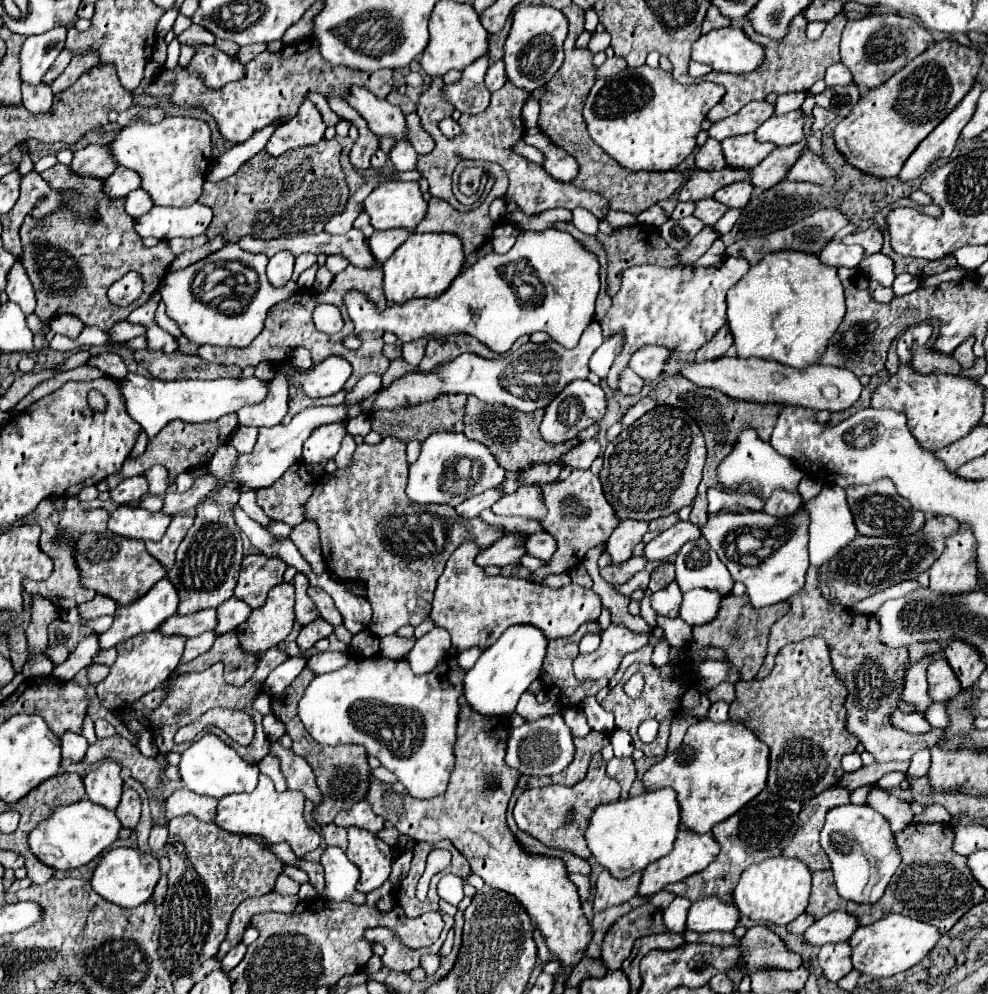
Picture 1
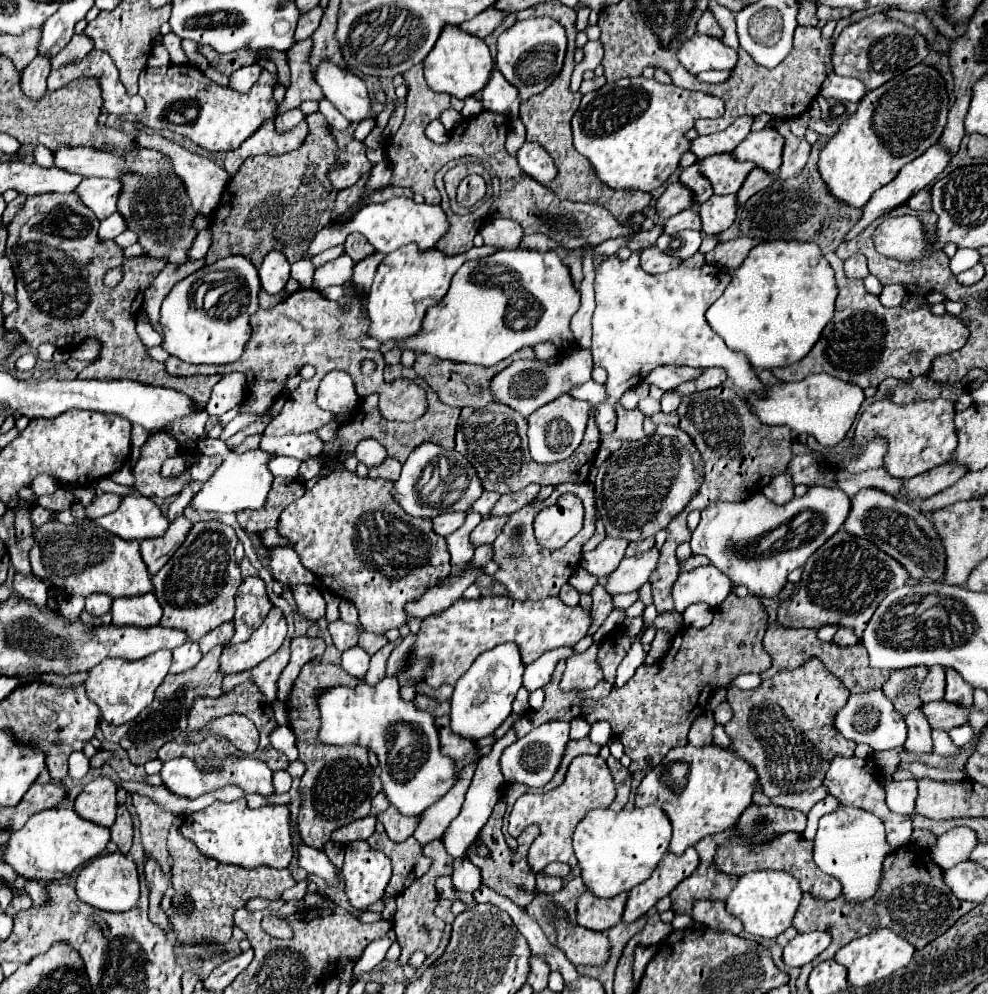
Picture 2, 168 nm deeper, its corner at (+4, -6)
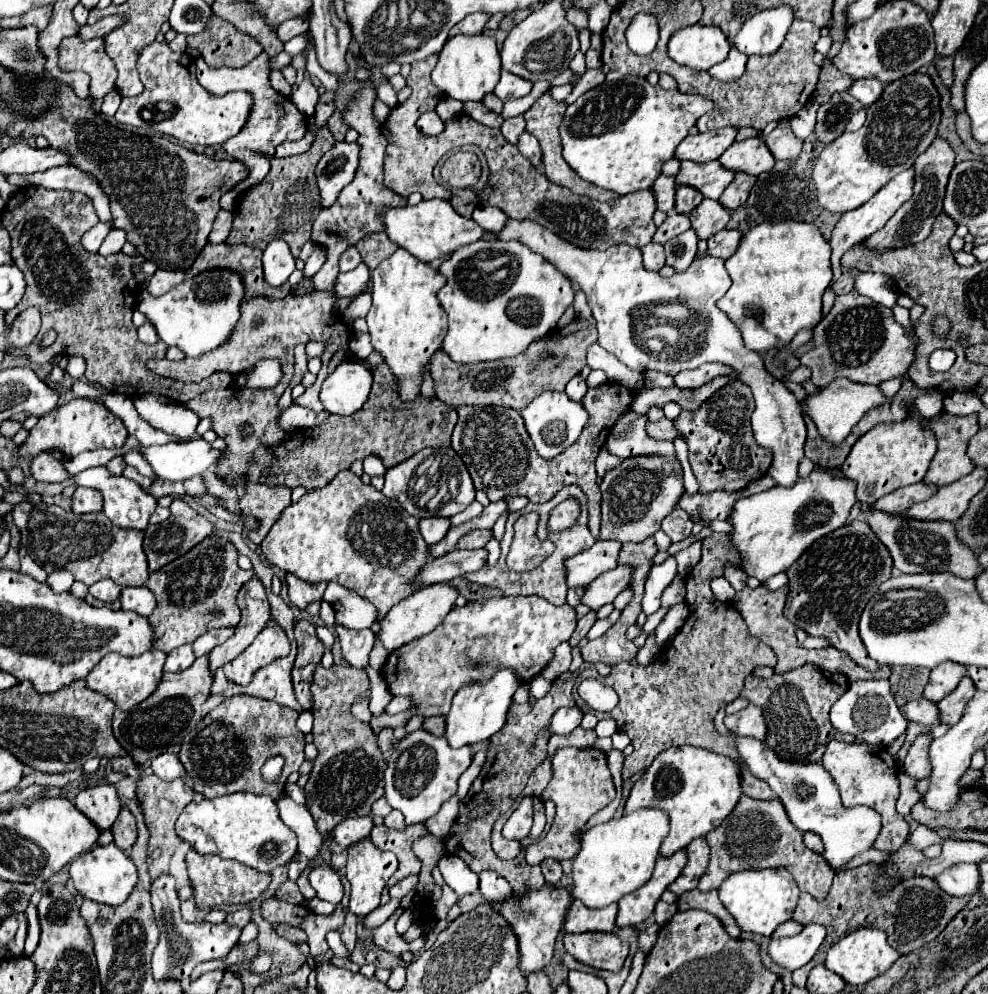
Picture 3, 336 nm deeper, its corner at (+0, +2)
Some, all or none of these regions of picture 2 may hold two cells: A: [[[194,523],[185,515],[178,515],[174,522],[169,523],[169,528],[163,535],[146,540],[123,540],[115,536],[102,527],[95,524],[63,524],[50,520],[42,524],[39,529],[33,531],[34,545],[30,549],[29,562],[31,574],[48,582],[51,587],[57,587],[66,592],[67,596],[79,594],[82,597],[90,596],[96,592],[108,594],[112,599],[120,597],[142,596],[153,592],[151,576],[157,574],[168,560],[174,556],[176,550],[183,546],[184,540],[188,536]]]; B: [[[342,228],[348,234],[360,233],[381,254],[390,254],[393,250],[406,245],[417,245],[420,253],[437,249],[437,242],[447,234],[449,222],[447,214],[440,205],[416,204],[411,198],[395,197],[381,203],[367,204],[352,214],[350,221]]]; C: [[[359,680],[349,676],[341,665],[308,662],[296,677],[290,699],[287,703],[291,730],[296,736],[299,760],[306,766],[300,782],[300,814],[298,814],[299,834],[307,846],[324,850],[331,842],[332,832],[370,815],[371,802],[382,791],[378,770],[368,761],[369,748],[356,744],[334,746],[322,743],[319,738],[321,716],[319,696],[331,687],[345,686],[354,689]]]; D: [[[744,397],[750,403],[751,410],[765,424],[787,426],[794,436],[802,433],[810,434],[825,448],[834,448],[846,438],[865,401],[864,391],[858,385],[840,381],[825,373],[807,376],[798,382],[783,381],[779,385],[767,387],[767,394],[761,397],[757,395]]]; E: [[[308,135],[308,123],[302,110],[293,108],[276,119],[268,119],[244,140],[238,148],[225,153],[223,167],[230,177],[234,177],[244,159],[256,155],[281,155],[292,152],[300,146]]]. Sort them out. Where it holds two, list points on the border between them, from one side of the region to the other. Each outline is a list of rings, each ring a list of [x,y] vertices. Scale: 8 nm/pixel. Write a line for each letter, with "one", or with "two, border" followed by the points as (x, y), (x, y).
A: two, border (139, 541), (140, 557), (150, 576)
B: one
C: one
D: one
E: two, border (275, 119), (274, 124), (279, 131), (287, 130), (300, 121), (304, 121)

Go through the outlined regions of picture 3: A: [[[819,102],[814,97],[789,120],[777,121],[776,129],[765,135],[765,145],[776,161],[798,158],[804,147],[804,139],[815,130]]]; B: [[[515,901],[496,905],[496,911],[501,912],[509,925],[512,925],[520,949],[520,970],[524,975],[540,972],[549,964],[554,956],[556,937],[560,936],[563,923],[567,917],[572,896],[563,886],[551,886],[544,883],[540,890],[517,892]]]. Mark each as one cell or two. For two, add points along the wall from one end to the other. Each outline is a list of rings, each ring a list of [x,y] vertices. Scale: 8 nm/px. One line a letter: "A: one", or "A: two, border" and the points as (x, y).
A: two, border (789, 118), (791, 130), (803, 139)
B: one

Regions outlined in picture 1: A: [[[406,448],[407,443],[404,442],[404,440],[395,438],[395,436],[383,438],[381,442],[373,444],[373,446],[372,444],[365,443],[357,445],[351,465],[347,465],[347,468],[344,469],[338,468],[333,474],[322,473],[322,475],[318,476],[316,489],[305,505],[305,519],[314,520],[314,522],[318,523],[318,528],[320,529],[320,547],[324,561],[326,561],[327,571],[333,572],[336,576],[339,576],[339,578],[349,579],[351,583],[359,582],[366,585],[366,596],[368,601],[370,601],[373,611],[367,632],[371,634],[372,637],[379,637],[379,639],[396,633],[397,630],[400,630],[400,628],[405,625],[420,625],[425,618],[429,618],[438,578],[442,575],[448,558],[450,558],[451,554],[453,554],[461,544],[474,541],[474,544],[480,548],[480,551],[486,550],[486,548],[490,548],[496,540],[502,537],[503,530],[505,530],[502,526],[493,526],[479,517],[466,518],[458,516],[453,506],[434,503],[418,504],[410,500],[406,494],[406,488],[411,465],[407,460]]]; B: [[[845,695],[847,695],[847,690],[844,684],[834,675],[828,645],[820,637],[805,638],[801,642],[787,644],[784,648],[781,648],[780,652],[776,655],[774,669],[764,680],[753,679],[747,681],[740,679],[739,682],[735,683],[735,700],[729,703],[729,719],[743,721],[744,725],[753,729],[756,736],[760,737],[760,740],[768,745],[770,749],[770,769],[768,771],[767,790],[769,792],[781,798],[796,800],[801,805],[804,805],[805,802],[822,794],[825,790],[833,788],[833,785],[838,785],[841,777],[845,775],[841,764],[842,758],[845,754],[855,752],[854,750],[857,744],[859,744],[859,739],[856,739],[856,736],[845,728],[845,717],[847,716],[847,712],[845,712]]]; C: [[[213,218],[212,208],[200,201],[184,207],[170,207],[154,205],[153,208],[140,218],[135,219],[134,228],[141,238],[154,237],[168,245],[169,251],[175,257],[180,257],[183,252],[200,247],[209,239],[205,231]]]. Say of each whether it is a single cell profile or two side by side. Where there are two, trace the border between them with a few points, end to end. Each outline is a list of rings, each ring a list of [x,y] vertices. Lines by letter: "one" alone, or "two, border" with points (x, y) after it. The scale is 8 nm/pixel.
A: one
B: one
C: two, border (204, 234), (201, 233), (194, 237), (177, 236), (165, 243)

